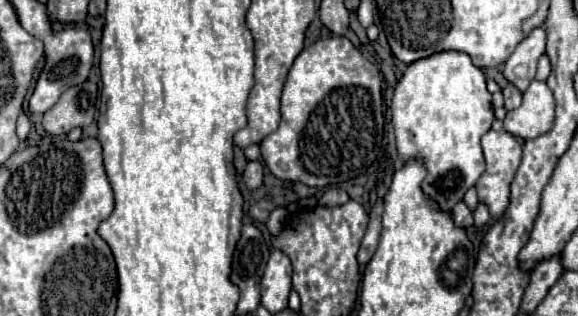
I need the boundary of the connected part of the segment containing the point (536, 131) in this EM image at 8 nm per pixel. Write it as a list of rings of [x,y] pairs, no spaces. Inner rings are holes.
[[[534,80],[524,92],[520,108],[508,112],[502,124],[506,132],[522,140],[546,134],[554,124],[554,96],[548,84]]]

